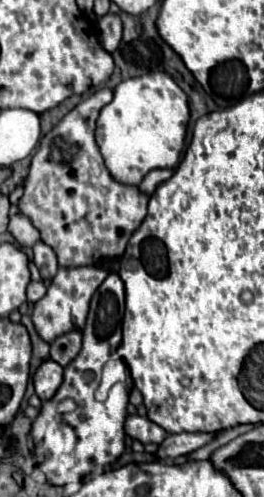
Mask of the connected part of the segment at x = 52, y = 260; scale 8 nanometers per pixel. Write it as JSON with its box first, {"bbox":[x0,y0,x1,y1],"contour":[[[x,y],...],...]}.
{"bbox":[33,243,57,279],"contour":[[[45,243],[33,245],[33,263],[41,273],[41,279],[51,279],[57,273],[57,257],[53,249],[49,249],[49,245]]]}

